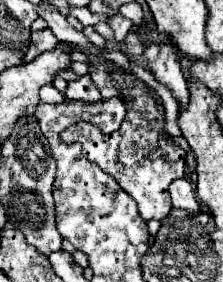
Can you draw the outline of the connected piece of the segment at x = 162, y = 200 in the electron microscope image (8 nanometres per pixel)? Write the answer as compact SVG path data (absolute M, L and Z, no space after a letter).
M126 75L132 89L132 101L126 103L126 117L122 121L122 127L114 131L112 135L102 135L92 123L78 121L70 127L66 127L60 133L60 139L64 143L78 141L82 145L82 153L98 163L106 173L116 177L118 185L136 201L138 213L144 221L156 219L162 221L168 217L172 203L168 187L174 179L184 177L186 173L186 153L174 145L166 131L164 131L164 109L154 103L154 97L146 93L144 83L136 81L132 75Z

